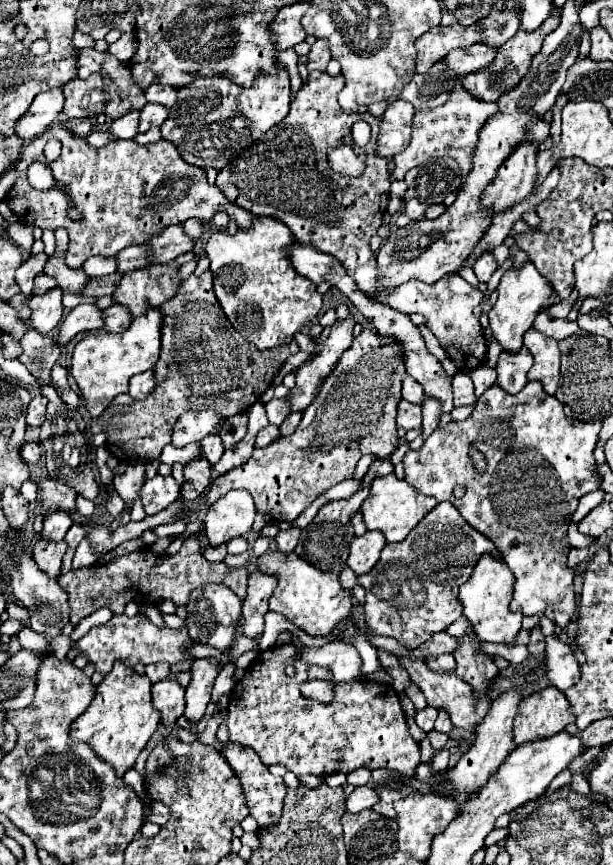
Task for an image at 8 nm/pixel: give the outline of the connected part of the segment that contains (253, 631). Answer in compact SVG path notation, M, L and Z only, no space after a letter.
M261 571L249 573L247 597L243 601L243 633L247 637L261 637L265 627L265 613L269 611L267 603L277 587L277 579L271 575L263 575Z

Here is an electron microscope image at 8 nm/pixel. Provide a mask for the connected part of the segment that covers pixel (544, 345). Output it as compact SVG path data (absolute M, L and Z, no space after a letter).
M529 329L525 333L523 345L533 355L535 363L529 371L529 381L539 381L547 395L555 395L559 383L559 347L557 341L539 333L537 329Z

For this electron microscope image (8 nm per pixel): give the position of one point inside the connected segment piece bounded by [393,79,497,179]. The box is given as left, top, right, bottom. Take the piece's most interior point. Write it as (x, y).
(452, 131)

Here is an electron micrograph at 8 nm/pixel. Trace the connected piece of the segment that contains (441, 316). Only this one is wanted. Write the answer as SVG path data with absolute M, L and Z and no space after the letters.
M443 275L443 279L435 283L423 283L419 279L411 279L403 283L403 287L395 287L395 291L379 291L379 301L395 307L401 313L419 313L427 319L427 327L433 331L433 335L441 341L441 347L447 351L451 361L457 365L459 371L471 373L475 367L483 365L487 359L487 341L483 337L483 329L479 325L479 319L475 317L473 309L483 301L483 293L469 285L463 277L455 275Z

